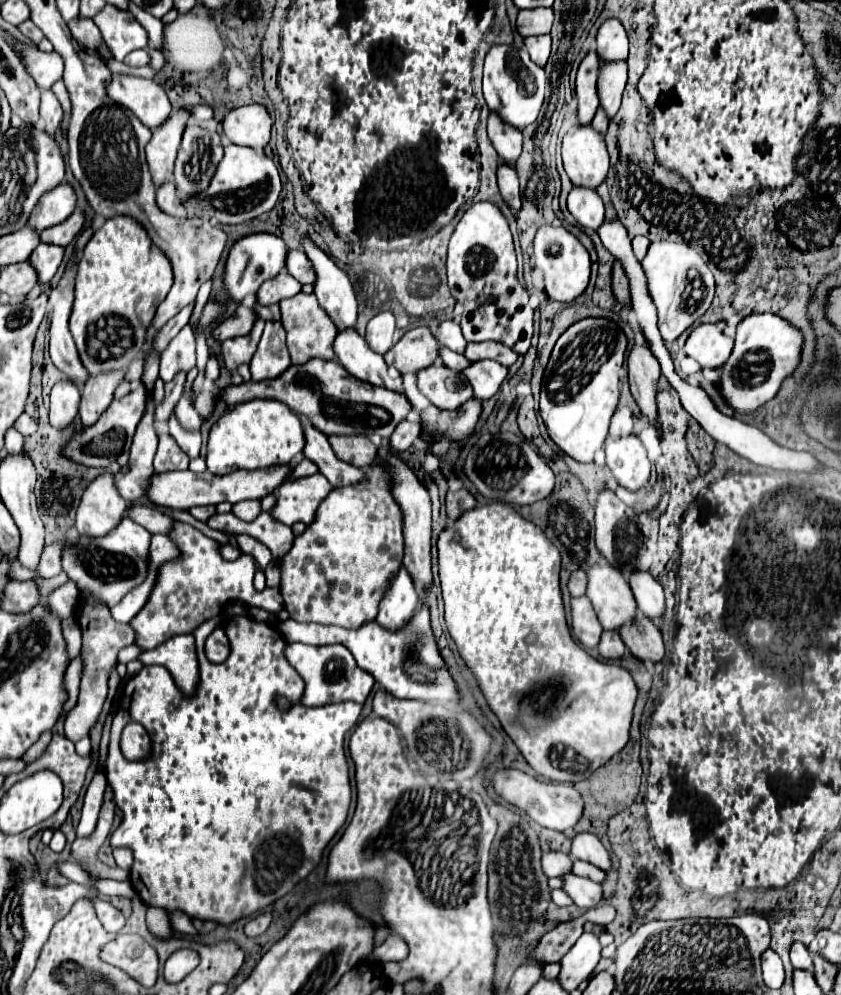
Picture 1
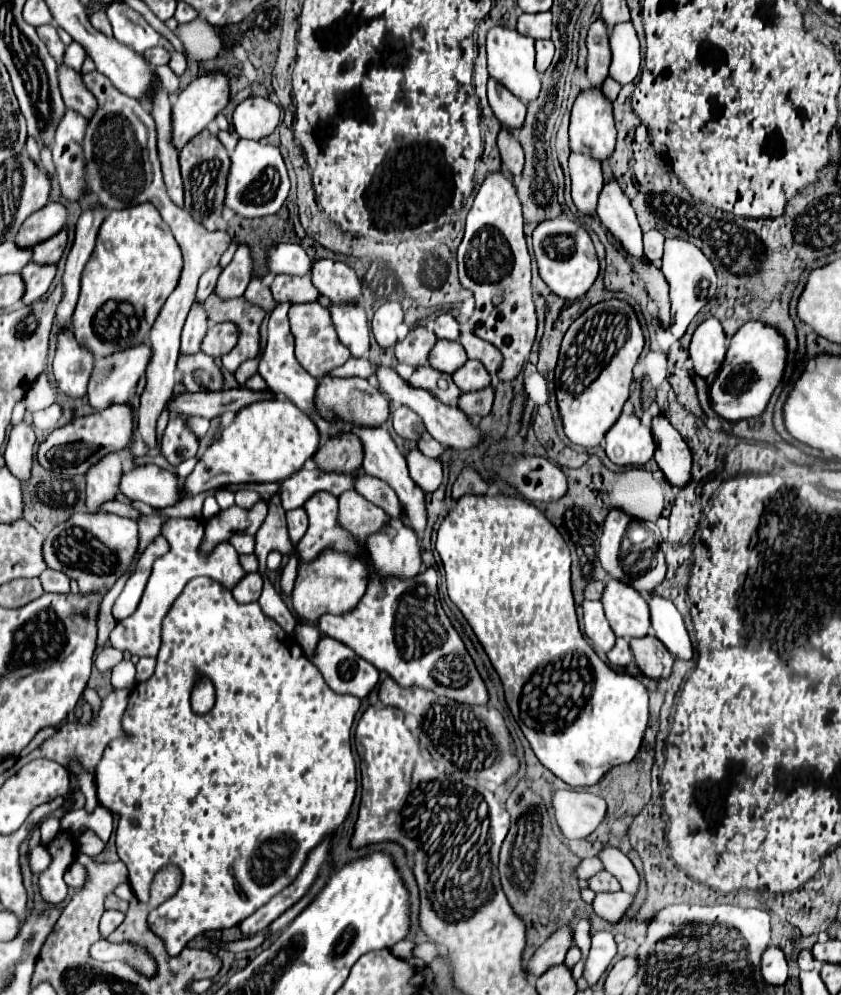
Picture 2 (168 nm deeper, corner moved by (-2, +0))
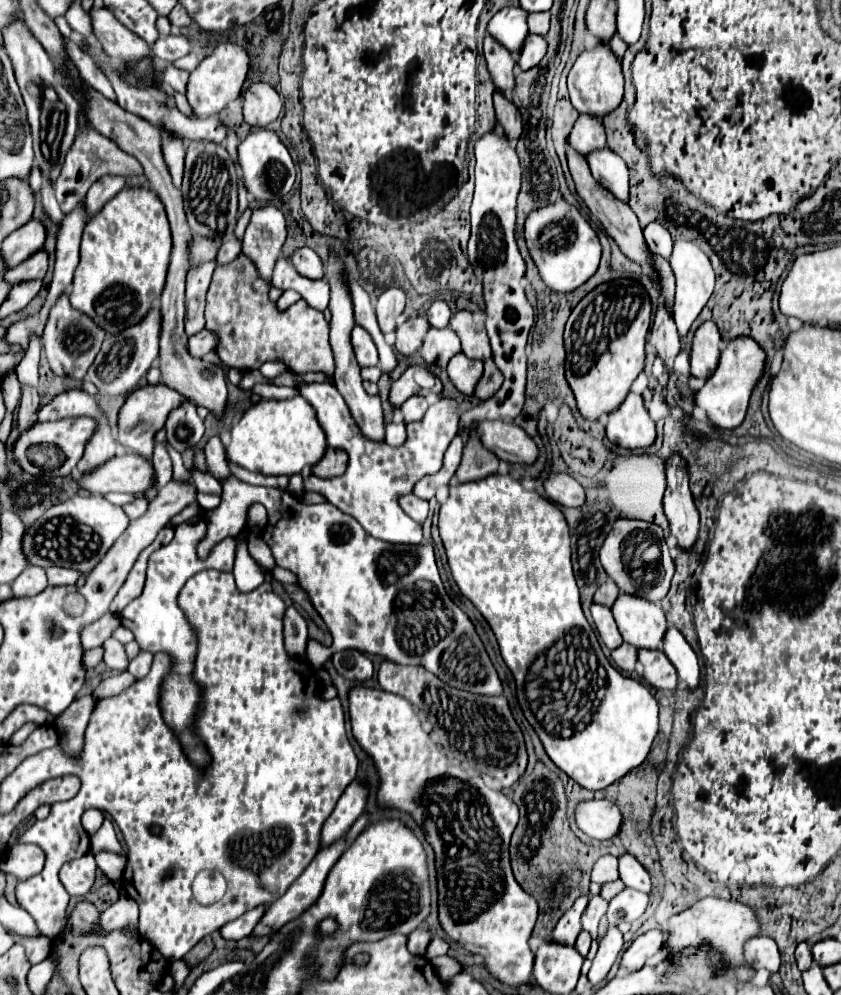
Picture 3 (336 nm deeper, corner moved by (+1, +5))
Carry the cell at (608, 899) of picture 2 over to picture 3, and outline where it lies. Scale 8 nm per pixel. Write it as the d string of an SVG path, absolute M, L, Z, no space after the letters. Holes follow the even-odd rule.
M626 888L610 902L606 916L610 926L618 926L622 922L634 922L646 912L646 908L648 908L648 894Z

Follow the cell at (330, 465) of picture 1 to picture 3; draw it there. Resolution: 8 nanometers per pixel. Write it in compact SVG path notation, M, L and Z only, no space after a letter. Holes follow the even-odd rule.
M414 494L402 496L402 498L400 498L400 506L404 508L404 512L406 512L412 520L416 520L416 522L420 522L420 524L428 518L428 510L430 510L428 502L416 498Z

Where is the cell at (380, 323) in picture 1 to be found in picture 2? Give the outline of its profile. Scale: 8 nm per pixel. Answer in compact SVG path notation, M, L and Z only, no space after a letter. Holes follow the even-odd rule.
M397 301L381 305L371 321L371 331L381 347L393 347L397 343L397 325L403 321L403 311Z

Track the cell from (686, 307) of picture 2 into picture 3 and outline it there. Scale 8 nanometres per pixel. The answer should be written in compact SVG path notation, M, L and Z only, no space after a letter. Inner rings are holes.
M676 242L674 252L670 256L672 270L676 274L676 304L674 304L674 320L678 326L680 336L684 338L692 326L692 322L698 318L702 308L706 306L708 298L714 290L714 270L708 260L708 256L694 244L694 242Z

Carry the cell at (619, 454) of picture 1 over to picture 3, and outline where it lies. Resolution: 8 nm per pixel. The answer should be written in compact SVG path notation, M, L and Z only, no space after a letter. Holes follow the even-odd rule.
M630 392L626 400L608 416L606 434L622 448L648 448L656 440L656 426L650 418L644 398Z

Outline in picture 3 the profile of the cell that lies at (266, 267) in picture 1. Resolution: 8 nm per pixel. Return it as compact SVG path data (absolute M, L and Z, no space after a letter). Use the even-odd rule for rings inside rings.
M300 248L298 252L292 254L290 260L302 276L306 276L310 280L322 280L324 278L324 264L314 250Z

